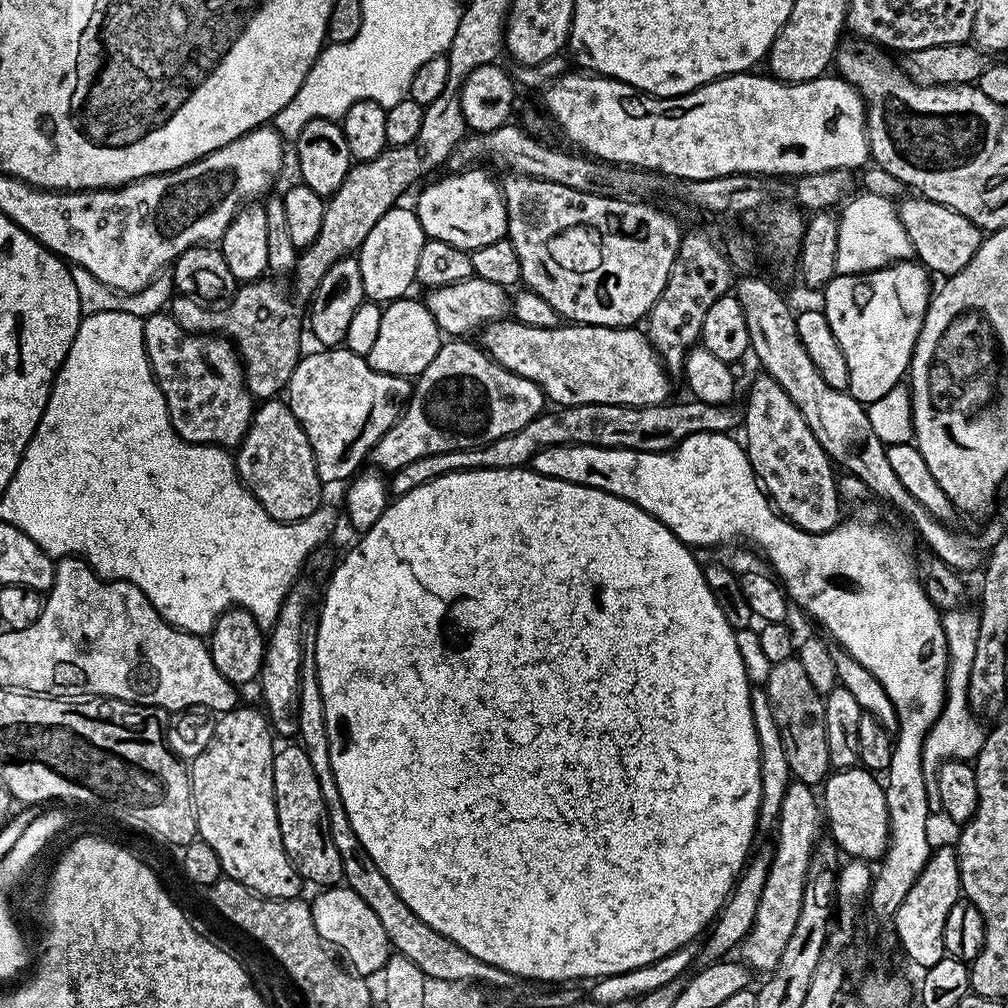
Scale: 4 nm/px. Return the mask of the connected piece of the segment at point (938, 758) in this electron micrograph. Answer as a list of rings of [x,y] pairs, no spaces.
[[[957,606],[943,613],[944,633],[948,643],[948,681],[944,687],[944,708],[934,726],[926,734],[922,746],[922,774],[926,780],[929,809],[939,809],[938,770],[947,760],[975,761],[982,750],[986,728],[970,710],[968,691],[970,690],[970,666],[974,663],[974,649],[978,647],[980,617],[965,606]]]

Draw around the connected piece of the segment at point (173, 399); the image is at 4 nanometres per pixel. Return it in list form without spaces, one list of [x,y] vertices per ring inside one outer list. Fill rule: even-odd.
[[[167,311],[143,317],[144,345],[154,378],[166,398],[168,417],[174,430],[191,444],[215,444],[225,450],[235,449],[244,440],[252,424],[254,397],[244,381],[244,365],[235,344],[219,334],[187,332],[174,322]]]

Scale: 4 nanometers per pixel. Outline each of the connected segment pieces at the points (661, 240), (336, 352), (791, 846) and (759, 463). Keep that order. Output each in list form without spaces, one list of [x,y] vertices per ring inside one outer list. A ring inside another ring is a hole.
[[[515,174],[505,175],[505,180],[502,180],[502,191],[504,194],[504,205],[508,211],[508,234],[507,239],[512,241],[514,250],[518,250],[518,262],[522,262],[522,274],[520,275],[523,287],[529,292],[537,292],[542,294],[542,298],[546,298],[546,302],[550,302],[550,306],[554,306],[554,310],[565,321],[573,324],[593,324],[594,326],[606,326],[607,328],[631,328],[639,325],[641,321],[647,317],[652,311],[652,307],[656,304],[656,299],[662,294],[662,290],[666,286],[666,278],[670,278],[670,266],[674,266],[674,258],[678,254],[678,246],[682,235],[682,228],[676,225],[676,220],[672,216],[667,216],[664,212],[659,212],[654,205],[648,204],[652,202],[641,202],[636,198],[617,198],[614,196],[595,196],[594,194],[582,194],[582,190],[570,190],[570,186],[558,186],[558,182],[542,182],[538,178],[530,178],[529,176],[518,176]]]
[[[347,346],[316,351],[320,352],[301,355],[298,366],[294,366],[294,374],[290,374],[286,389],[286,403],[310,442],[321,485],[328,486],[339,480],[347,481],[361,471],[360,463],[369,459],[372,447],[382,438],[382,434],[386,434],[386,430],[390,430],[390,426],[400,419],[412,395],[413,385],[403,376],[391,376],[374,370],[365,357],[354,354]]]
[[[792,780],[782,798],[779,819],[774,827],[774,843],[776,853],[770,866],[769,877],[766,878],[765,889],[758,902],[757,917],[753,928],[742,943],[743,959],[749,969],[756,968],[763,974],[770,974],[778,966],[778,958],[782,958],[782,950],[786,950],[786,942],[790,942],[790,934],[794,934],[794,925],[798,922],[798,910],[802,910],[802,894],[806,886],[806,874],[810,866],[812,848],[816,845],[822,832],[822,808],[811,787],[800,780]]]
[[[759,374],[752,380],[748,388],[748,405],[742,408],[742,428],[744,424],[744,436],[742,443],[747,451],[748,460],[752,463],[752,469],[757,481],[765,493],[770,497],[770,504],[776,508],[783,519],[803,532],[828,532],[841,523],[840,489],[838,487],[838,472],[831,458],[818,446],[818,438],[814,438],[806,418],[802,418],[802,410],[794,406],[790,400],[790,394],[782,390],[782,386],[767,374]]]

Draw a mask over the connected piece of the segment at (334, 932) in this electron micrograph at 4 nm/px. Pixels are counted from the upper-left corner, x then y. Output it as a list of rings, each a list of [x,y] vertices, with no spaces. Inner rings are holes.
[[[333,886],[317,891],[317,896],[310,900],[314,930],[318,930],[320,939],[333,949],[341,948],[348,959],[347,967],[357,977],[372,978],[372,975],[383,973],[390,955],[390,945],[382,922],[374,915],[374,910],[354,894],[347,886]]]

